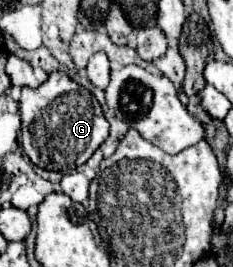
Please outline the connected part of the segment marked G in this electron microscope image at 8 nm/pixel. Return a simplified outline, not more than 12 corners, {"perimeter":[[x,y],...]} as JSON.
{"perimeter":[[61,70],[23,88],[23,152],[77,168],[109,138],[97,98]]}

